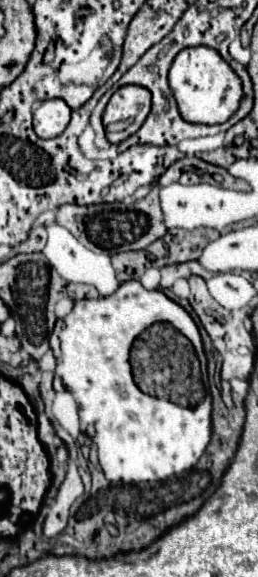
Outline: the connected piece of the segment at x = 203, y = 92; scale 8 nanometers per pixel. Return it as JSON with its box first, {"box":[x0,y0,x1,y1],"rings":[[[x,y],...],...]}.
{"box":[168,47,242,125],"rings":[[[186,47],[182,49],[168,71],[168,83],[176,97],[180,115],[188,123],[216,125],[224,123],[238,111],[242,101],[240,77],[230,69],[230,65],[220,57],[218,51],[210,47]]]}

